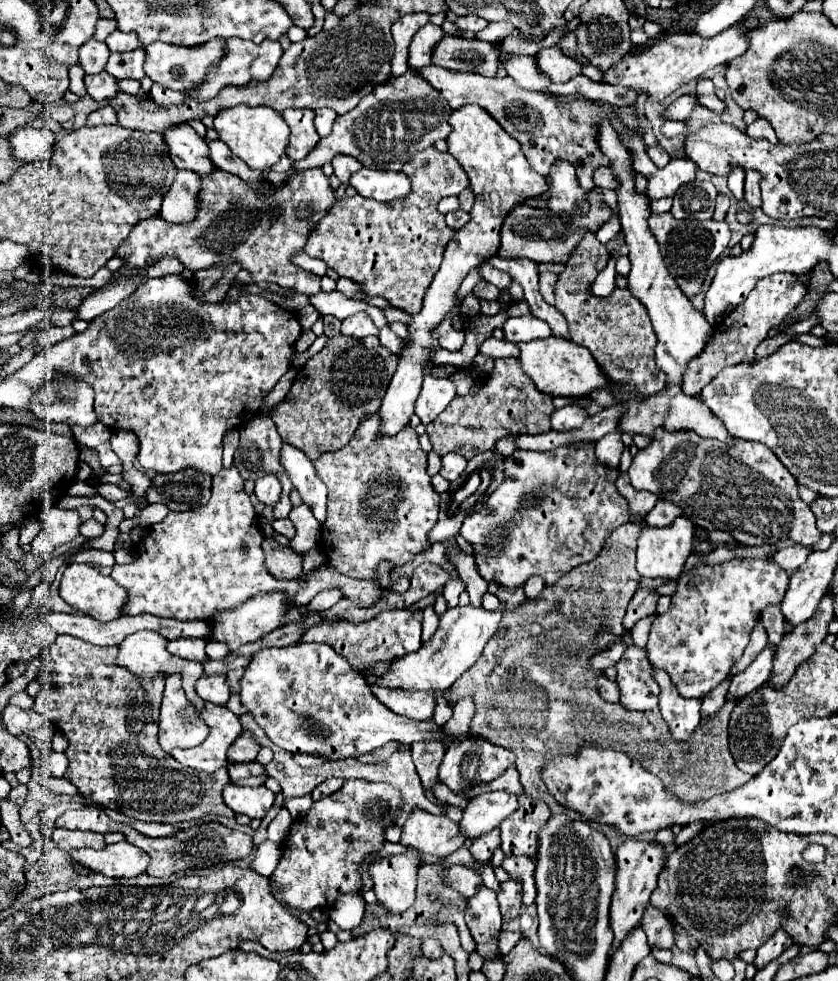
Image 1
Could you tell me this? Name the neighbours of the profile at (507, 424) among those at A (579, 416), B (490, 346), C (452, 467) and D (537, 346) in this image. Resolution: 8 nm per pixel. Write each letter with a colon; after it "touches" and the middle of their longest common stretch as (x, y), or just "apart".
A: touches (550, 419)
B: touches (505, 357)
C: touches (457, 454)
D: touches (532, 380)

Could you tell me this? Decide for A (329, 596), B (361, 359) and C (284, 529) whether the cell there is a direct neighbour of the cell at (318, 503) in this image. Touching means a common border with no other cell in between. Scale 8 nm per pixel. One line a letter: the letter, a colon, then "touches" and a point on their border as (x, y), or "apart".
A: apart
B: touches (299, 450)
C: apart

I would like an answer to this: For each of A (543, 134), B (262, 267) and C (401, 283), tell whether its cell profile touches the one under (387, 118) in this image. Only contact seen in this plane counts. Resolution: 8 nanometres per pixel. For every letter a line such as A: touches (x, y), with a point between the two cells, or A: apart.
A: touches (435, 89)
B: touches (294, 174)
C: touches (413, 155)

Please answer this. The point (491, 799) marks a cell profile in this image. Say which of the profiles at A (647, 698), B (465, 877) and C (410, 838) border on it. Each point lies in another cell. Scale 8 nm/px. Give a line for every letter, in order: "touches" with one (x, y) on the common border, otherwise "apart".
A: apart
B: apart
C: touches (460, 832)

